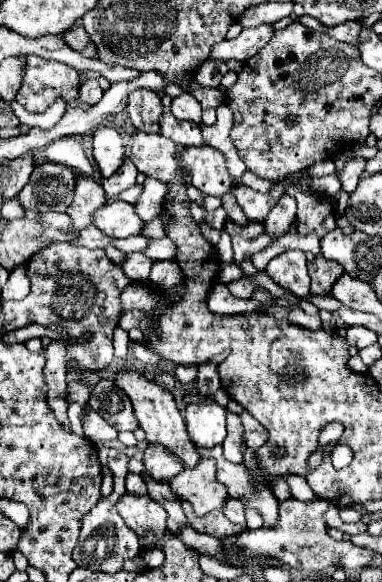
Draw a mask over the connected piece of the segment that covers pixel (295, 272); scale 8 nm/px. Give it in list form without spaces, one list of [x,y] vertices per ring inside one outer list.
[[[294,249],[274,257],[266,267],[266,275],[296,297],[306,297],[310,293],[310,277],[306,271],[304,251]]]

